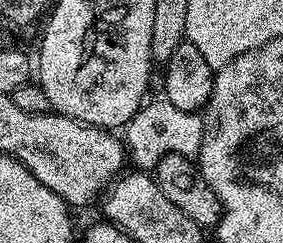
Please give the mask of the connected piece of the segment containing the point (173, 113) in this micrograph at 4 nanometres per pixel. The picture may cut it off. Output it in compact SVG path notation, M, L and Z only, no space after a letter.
M164 97L144 102L141 109L126 122L123 139L130 162L143 171L151 171L165 154L179 154L194 158L202 145L202 123L204 118L198 113L187 113L175 107Z

